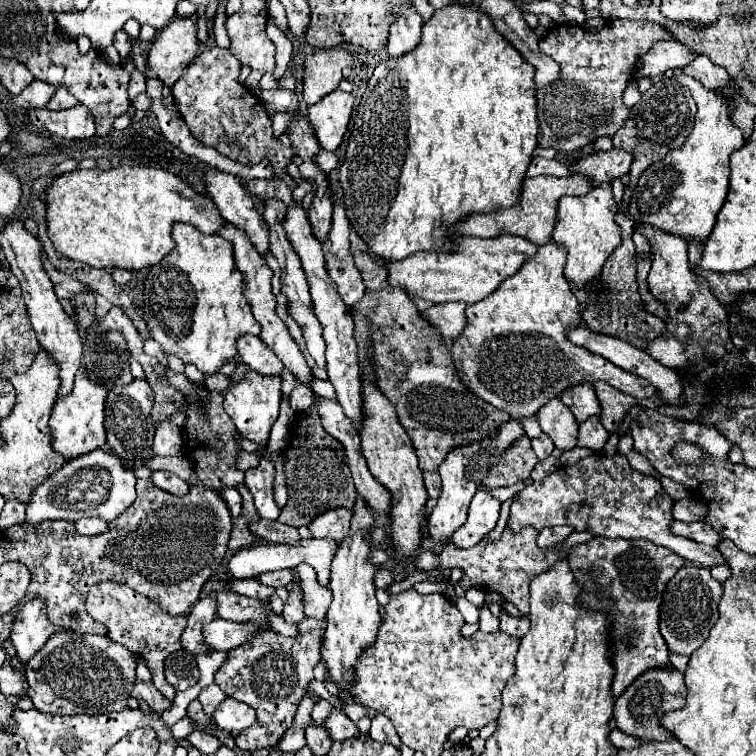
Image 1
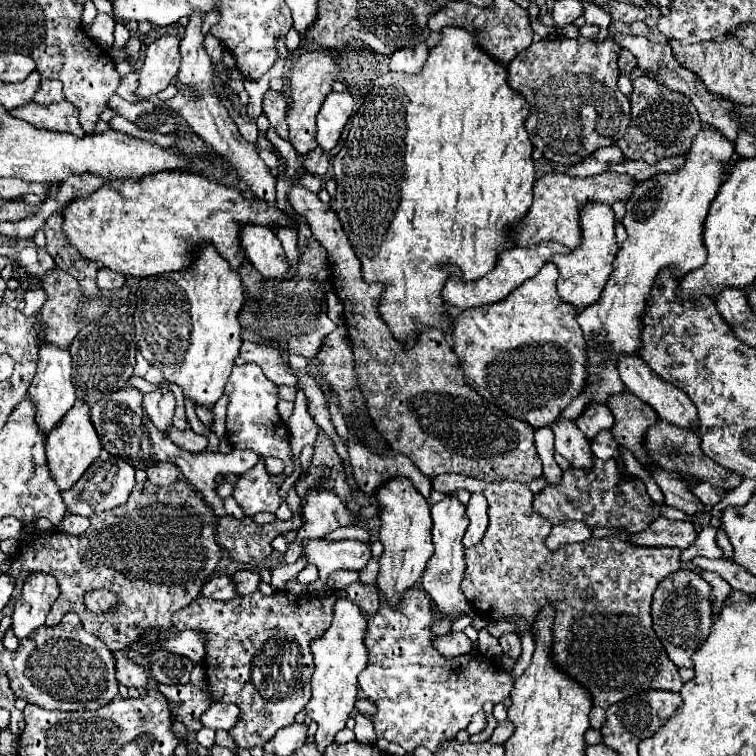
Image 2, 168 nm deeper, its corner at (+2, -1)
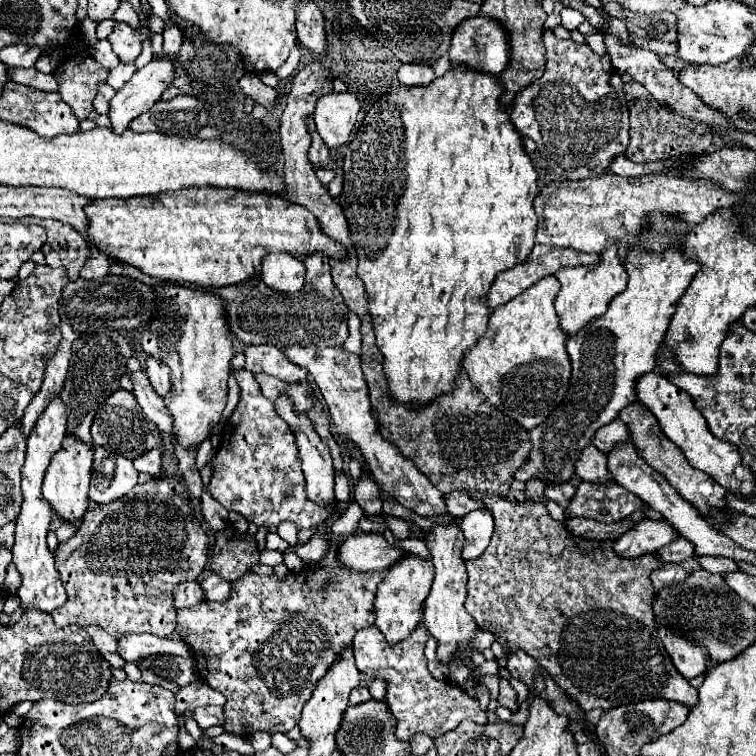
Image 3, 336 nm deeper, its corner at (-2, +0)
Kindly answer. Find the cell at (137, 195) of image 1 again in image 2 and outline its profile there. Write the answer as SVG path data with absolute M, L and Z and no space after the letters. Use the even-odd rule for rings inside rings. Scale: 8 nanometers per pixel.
M165 170L163 174L151 174L151 178L143 178L143 182L123 182L117 178L115 182L105 182L99 190L91 192L85 198L71 200L63 212L63 234L67 236L69 244L83 254L83 258L95 262L99 268L109 268L121 272L125 276L155 276L171 270L183 270L191 264L187 256L187 248L213 242L217 252L237 270L243 260L245 252L239 244L239 222L249 224L279 224L287 226L289 218L275 206L267 206L261 200L247 200L241 196L239 190L215 184L199 174L179 172L179 170Z

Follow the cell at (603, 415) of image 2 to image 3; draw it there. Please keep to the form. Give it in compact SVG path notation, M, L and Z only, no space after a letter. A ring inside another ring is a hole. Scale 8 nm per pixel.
M615 419L615 421L611 421L609 425L601 427L601 429L595 433L595 439L593 439L593 445L595 445L601 453L605 453L605 455L611 453L619 443L631 443L627 425L623 425L621 419Z

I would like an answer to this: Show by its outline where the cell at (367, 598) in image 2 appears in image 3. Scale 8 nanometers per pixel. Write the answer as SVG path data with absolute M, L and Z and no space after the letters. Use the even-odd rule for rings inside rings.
M331 539L329 541L329 549L323 555L321 561L317 563L307 563L309 567L303 567L299 573L287 573L285 579L279 579L275 573L271 575L255 575L255 573L247 573L247 577L239 577L239 581L233 581L235 589L231 589L231 597L223 603L199 603L187 609L179 609L177 611L177 627L175 633L187 643L191 645L191 653L195 659L195 667L199 671L199 677L203 683L207 683L211 689L217 689L219 693L225 695L227 703L225 703L225 731L233 733L233 735L243 735L249 737L257 731L267 731L267 733L287 733L289 729L293 729L301 717L301 709L303 705L309 701L311 691L315 689L315 685L319 683L319 679L325 675L325 671L339 659L339 653L343 653L343 649L347 649L347 645L351 645L353 635L359 629L371 627L375 623L375 611L373 611L373 601L375 601L375 593L377 593L377 585L383 581L385 573L375 571L375 573L355 573L351 569L343 569L343 565L339 565L339 559L335 557L337 549L339 549L339 541L341 539Z

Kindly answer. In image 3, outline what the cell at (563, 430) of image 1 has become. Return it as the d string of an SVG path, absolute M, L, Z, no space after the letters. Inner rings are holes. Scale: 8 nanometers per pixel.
M595 445L587 447L581 453L581 457L575 465L575 471L583 481L589 481L589 483L607 485L607 481L615 481L607 469L607 455L599 453L599 449L595 449Z

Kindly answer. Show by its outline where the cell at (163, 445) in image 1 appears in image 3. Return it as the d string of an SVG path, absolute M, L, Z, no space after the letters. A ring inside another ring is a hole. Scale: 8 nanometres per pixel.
M149 357L145 365L147 365L145 371L147 371L147 377L151 381L151 387L155 389L155 393L159 397L165 397L169 393L169 387L171 387L169 367L163 361L159 361L157 357Z

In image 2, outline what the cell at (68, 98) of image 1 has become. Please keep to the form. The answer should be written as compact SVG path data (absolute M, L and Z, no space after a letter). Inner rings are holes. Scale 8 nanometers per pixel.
M41 80L41 88L35 94L35 102L45 106L45 104L53 104L53 102L61 102L63 100L63 90L61 90L61 82L59 80Z

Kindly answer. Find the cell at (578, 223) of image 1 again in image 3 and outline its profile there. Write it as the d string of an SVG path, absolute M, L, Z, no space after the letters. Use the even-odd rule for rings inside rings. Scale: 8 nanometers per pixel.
M609 245L607 251L601 255L599 265L581 265L581 267L565 267L555 277L561 283L559 295L555 299L555 311L561 321L561 329L573 337L573 333L579 333L591 319L599 317L611 303L615 295L619 295L627 287L627 273L623 263L619 263L617 247Z

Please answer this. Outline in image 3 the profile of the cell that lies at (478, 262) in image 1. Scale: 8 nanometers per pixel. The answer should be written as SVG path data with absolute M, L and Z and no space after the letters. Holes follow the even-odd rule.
M535 244L531 252L531 257L529 257L525 263L515 265L513 269L507 269L507 271L503 271L503 273L497 275L493 287L491 287L489 295L487 295L487 303L489 303L491 309L495 309L495 307L503 305L503 303L507 303L507 301L511 301L511 299L517 297L519 293L523 293L527 287L535 285L539 279L543 279L543 277L547 277L547 275L555 275L555 273L557 273L559 269L563 269L563 267L593 265L593 263L599 263L599 261L601 261L601 257L599 257L599 255L593 255L593 253L589 255L589 253L581 253L581 251L575 251L575 249L563 249L563 247L553 247L553 245Z

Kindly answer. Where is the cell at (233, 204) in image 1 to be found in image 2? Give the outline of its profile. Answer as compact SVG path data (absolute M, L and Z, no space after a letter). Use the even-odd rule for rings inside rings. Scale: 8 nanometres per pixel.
M243 226L241 242L249 262L263 278L281 278L287 274L289 260L273 230L267 230L267 226Z

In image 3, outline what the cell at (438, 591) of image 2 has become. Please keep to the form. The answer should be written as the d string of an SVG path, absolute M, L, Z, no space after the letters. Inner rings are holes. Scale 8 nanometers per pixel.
M437 525L427 535L427 547L433 555L435 565L435 579L431 585L431 591L425 599L425 629L437 639L437 659L441 663L451 663L453 657L459 657L463 663L465 659L471 661L471 665L481 665L485 661L481 651L475 651L471 647L473 635L477 631L475 621L471 621L471 615L465 611L463 603L467 599L467 573L465 563L461 559L463 549L463 533L459 525Z

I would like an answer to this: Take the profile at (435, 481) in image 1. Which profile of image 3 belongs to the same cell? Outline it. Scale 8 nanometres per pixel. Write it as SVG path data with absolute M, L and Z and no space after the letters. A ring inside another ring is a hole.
M471 493L471 497L483 501L489 507L489 511L493 513L493 517L495 517L495 531L493 531L493 537L491 537L491 543L487 545L483 555L479 555L477 559L467 561L467 575L469 575L467 593L469 595L467 595L467 601L465 601L465 609L473 617L473 621L477 623L479 629L489 631L489 633L497 635L499 639L503 639L509 645L507 653L513 653L513 651L521 649L521 651L529 653L533 659L537 659L545 667L545 671L553 677L553 681L573 701L577 701L583 711L591 711L591 709L597 709L597 707L613 709L613 707L619 707L619 705L645 701L645 699L667 699L667 701L683 703L687 707L695 707L699 703L697 689L691 687L689 681L683 679L677 673L677 669L671 665L671 659L667 657L667 651L663 649L663 643L661 643L661 639L657 635L657 625L655 625L655 617L653 617L653 611L651 611L651 599L655 595L655 589L653 589L653 585L649 581L651 571L661 565L661 561L655 555L641 555L635 561L633 559L623 559L613 551L613 541L591 541L591 539L575 537L573 533L569 533L565 529L563 523L555 521L547 513L545 505L539 505L539 503L525 501L523 505L513 505L509 499L503 499L503 497L497 497L497 495L477 495L477 493Z

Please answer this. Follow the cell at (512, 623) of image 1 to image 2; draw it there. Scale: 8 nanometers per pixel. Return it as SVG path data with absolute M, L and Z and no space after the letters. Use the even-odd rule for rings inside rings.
M507 632L499 638L499 644L503 648L503 654L511 656L511 658L519 658L521 654L521 638L515 632Z

